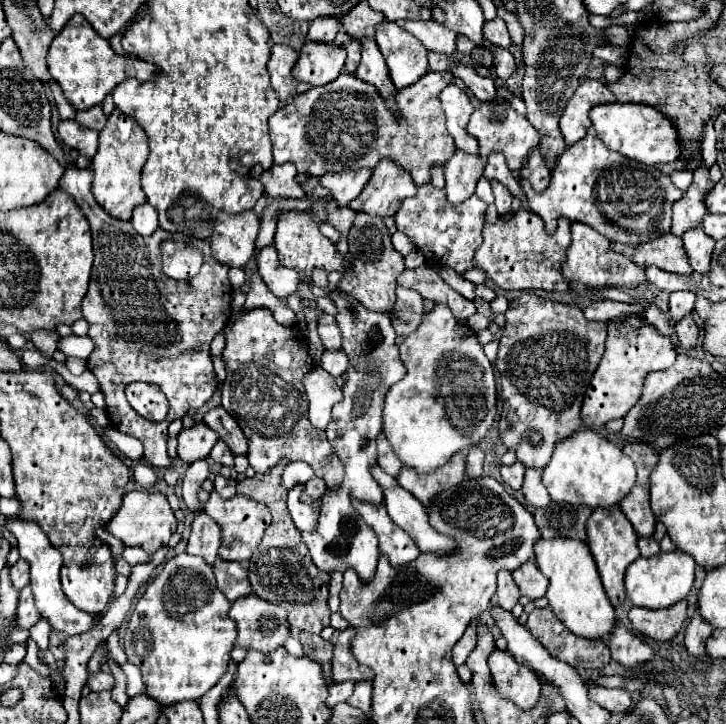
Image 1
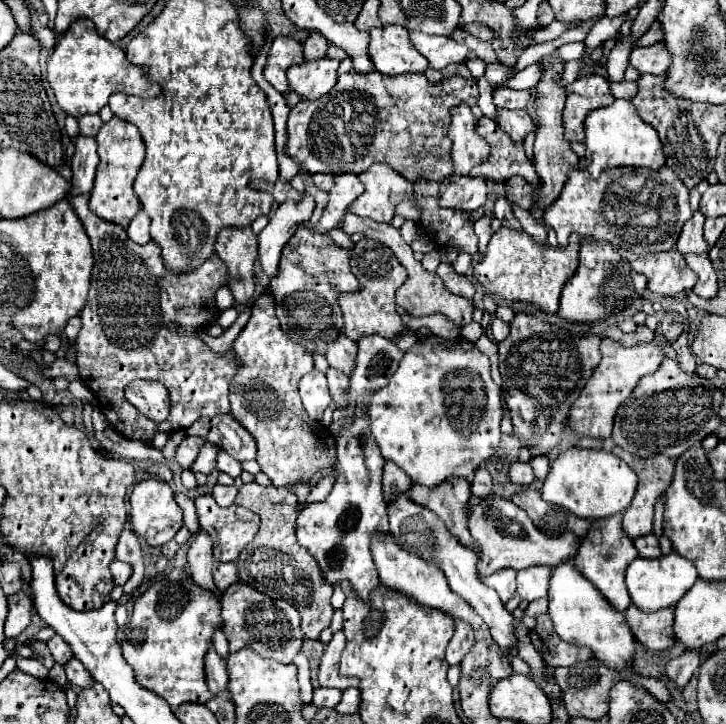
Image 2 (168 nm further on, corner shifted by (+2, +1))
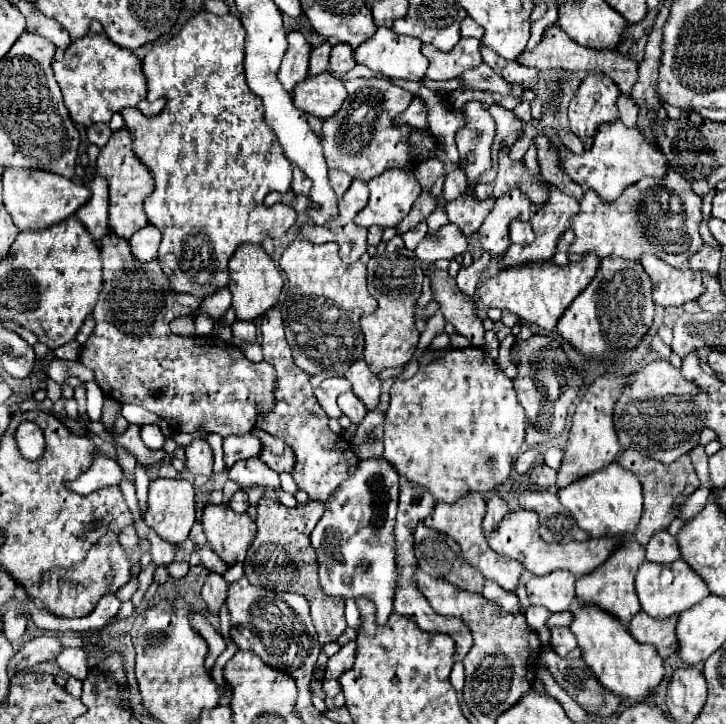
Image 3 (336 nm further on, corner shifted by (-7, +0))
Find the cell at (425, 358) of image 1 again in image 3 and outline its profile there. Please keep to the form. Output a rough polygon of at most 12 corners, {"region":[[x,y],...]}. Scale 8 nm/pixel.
{"region":[[480,347],[396,381],[384,457],[436,501],[504,485],[524,443]]}

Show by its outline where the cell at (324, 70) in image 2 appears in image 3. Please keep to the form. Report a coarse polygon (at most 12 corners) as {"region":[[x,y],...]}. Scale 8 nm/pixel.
{"region":[[330,73],[306,77],[294,105],[318,119],[332,117],[348,97]]}

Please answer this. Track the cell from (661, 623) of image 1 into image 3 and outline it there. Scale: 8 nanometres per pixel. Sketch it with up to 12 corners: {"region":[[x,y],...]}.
{"region":[[644,611],[628,625],[630,635],[650,643],[660,657],[678,649],[676,619],[658,621]]}

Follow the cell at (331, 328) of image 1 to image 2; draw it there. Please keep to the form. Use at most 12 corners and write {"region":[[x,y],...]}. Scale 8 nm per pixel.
{"region":[[343,332],[329,340],[325,358],[329,366],[353,370],[357,344]]}

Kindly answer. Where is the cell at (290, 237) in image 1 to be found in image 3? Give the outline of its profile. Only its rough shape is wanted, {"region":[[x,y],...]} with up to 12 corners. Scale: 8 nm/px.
{"region":[[336,243],[280,259],[294,363],[336,375],[362,359],[366,265]]}

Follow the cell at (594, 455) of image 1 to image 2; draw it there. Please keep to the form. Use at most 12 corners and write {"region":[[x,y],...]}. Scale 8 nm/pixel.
{"region":[[567,448],[543,482],[579,518],[623,512],[635,472],[613,452]]}

